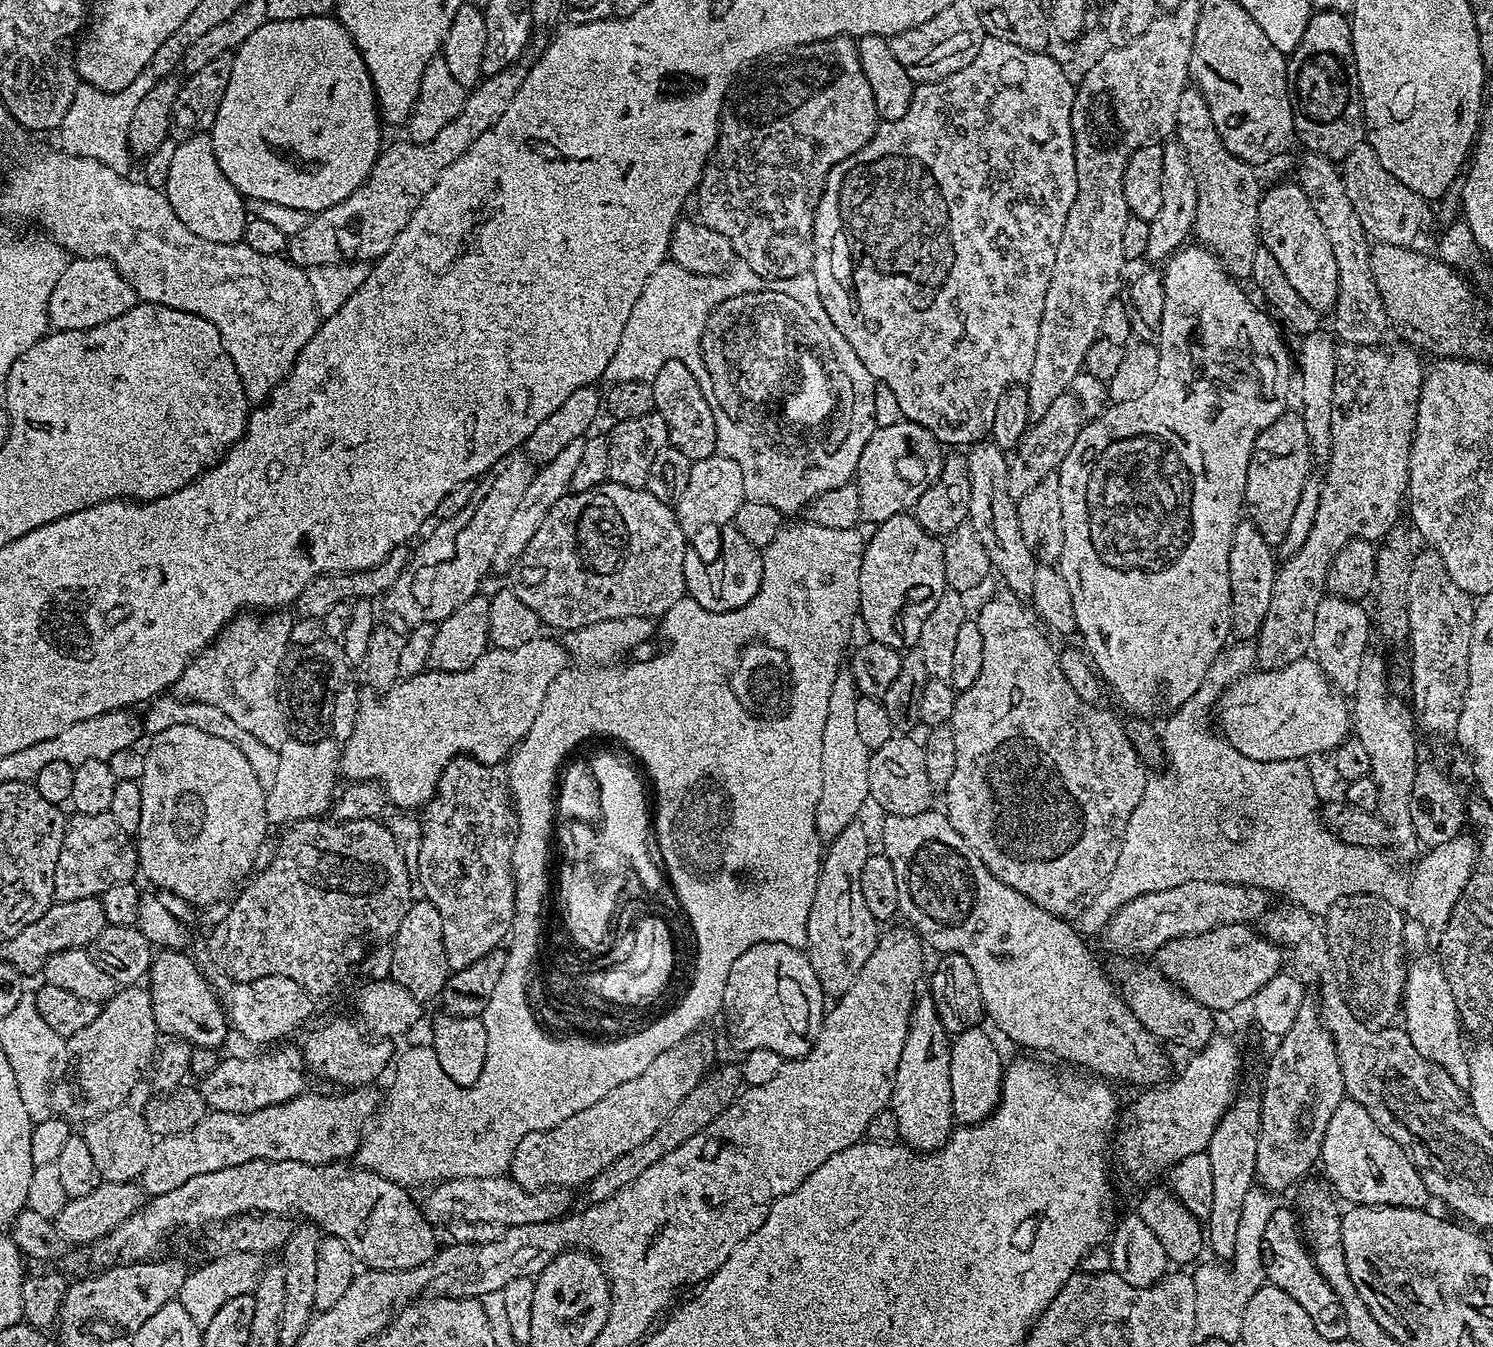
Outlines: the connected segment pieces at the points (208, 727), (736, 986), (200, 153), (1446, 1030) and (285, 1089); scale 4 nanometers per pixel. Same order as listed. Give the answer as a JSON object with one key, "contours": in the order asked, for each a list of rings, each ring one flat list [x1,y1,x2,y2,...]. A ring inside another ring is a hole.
{"contours":[[[161,694,143,709,142,728,149,737,157,736,159,732,175,724,196,726,198,730,206,730,206,734,214,734,214,738,226,738,226,742,234,742,234,746,238,746,238,750,242,750,242,754,246,754,246,762,250,762,250,767,254,769,254,774,258,777,258,782,262,782,264,789,267,790,270,786,274,786,278,775,279,751,266,746,266,742,258,742,258,738,254,738,254,734,242,730,242,726,238,726,238,722,234,722,234,718,230,718,230,714,222,714,222,710,218,710,218,706,210,706,197,700,181,702,175,695]],[[758,942,734,958,734,966,730,966,730,974,726,974,720,1007,728,1040,737,1048,737,1053,761,1048,797,1060,812,1049,812,1043,820,1032,826,1015,826,997,818,982,818,974,814,974,814,966,810,966,807,951,786,946,786,942]],[[211,135,186,136,177,143,170,165,170,178,166,178,162,191,167,196,170,206,174,206,174,214,178,214,178,218,182,218,182,222,186,222,186,226,194,230,194,234,198,234,198,238,216,240,220,244,243,241,246,200,230,182,230,178,222,174,218,166,218,158,214,154]],[[1420,954,1407,965,1402,1001,1402,1027,1407,1032,1414,1050,1422,1054,1429,1065,1446,1070,1454,1082,1464,1086,1469,1083,1469,1049,1464,1048,1464,1036,1460,1022,1460,1011,1456,1008,1454,994,1450,994,1450,982,1442,970,1439,959],[1461,1032,1461,1033,1460,1033],[1464,1035,1464,1036,1463,1036]],[[276,1046,271,1050,264,1050,261,1056,232,1056,229,1058,221,1059,220,1064,218,1065,213,1072,206,1074,206,1078,202,1081,199,1081,198,1087,202,1098,204,1099,205,1109,211,1110,213,1112,229,1112,230,1114,246,1114,247,1112,253,1112,254,1110,262,1110,266,1106,278,1106,282,1102,287,1100,293,1100,295,1096,301,1095,305,1091,304,1088,304,1076,306,1077,306,1069,304,1067,304,1054,299,1047,296,1048,280,1048,284,1046]]]}

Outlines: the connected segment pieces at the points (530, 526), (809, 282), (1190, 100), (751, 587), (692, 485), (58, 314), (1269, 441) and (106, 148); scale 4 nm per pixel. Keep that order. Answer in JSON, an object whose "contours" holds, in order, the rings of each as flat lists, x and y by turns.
{"contours":[[[584,440,570,442,570,446,566,446,566,450,562,450,562,454,555,456,549,464,535,469,530,486,526,486,526,494,522,494,522,502,518,502,518,506,510,518,510,523,502,533,502,542,498,542,498,554,494,554,494,562,491,566,493,573,507,573,511,569,512,563,519,558,522,550,526,550,526,546,530,546,530,538,534,538,538,526,542,526,542,518,546,518,546,514,550,514,550,506,554,506,554,502,558,502,563,496,569,495,570,478,574,478,574,469,578,467,578,458,582,458,583,445]],[[665,262,650,274,650,282,642,286,642,294,638,294,638,302,634,302,634,310,630,310,630,319,626,321,626,330,622,330,622,342,618,342,618,350,614,350,614,358,610,358,610,366,606,366,602,380,611,386,635,380,651,381,662,370,662,366,671,360,682,362,690,369,690,374,703,384,703,393,710,400,711,414,716,415,720,409,713,399,713,386,708,383,710,370,706,370,704,361,705,349,700,347,702,334,710,314,719,304,744,293,766,291,774,296,785,294,790,302,799,302,805,307,810,318,815,319,818,327,832,327,830,316,822,304,818,292,818,282,809,270,802,274,784,279,765,279,754,274,750,266,740,262,723,272,720,276,703,276,690,270,682,270,682,266]],[[1185,86,1182,98,1178,98,1178,114,1174,129,1175,143,1181,144,1186,150,1186,158,1190,162,1190,170,1194,178,1194,186,1198,200,1198,208,1194,214,1194,240,1197,245,1213,252,1218,262,1233,278,1251,277,1254,270,1254,254,1261,248,1260,227,1258,226,1258,206,1262,195,1260,180,1256,177,1257,169,1253,165,1242,162,1222,142,1218,130,1214,126,1214,118,1210,118,1210,106,1206,106,1206,98,1194,86]],[[724,526,720,532,720,553,716,560,707,564,696,550,690,550,684,559,684,586,687,595,706,612,733,612,745,608,758,592,762,584,761,549,756,548,734,526]],[[719,454,694,460,690,470,690,482,682,498,678,498,674,505,676,521,682,526,685,537,692,538,695,532,700,532,703,528,715,529,735,521,738,506,742,506,745,499,742,466,738,466,738,462]],[[82,256,73,259,58,278,58,286,54,286,54,294,50,294,48,322,53,329,61,332,70,330,86,330,94,326,102,326,133,308,138,303,136,292,126,282,126,278,106,258]],[[1285,411,1283,416,1270,422,1270,426,1258,434,1246,474,1244,508,1247,519,1251,520,1258,534,1262,534,1262,538,1266,538,1266,542,1273,546,1279,546,1282,538,1286,538,1286,529,1298,506,1298,498,1302,498,1302,486,1309,480,1308,470,1314,463,1303,415,1293,412]],[[146,70,120,92,103,92,101,88,91,86,77,87,74,102,70,110,66,110,66,118,62,118,58,129,60,140,64,143,61,144,63,151,74,156,94,158,110,166,110,170,127,173,128,163,133,163,134,160,128,150,130,118,134,118,134,106,138,106,146,90,150,90,150,86,154,86,157,79,151,70]]]}

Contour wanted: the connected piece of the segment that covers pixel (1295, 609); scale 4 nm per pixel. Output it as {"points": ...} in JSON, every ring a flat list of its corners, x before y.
{"points":[[1341,343,1336,349,1334,366,1334,395,1330,398,1330,454,1324,468,1318,511,1310,535,1298,549,1298,554,1287,557,1277,567,1274,591,1270,593,1270,606,1266,618,1254,641,1256,664,1265,672,1273,672,1290,662,1298,662,1309,655,1314,638,1314,614,1318,602,1326,594,1330,562,1334,554,1351,540,1379,542,1402,516,1408,494,1408,471,1412,453,1412,435,1416,433,1416,415,1420,388,1424,384,1426,368,1420,365,1421,353,1411,346,1384,349,1370,344]]}

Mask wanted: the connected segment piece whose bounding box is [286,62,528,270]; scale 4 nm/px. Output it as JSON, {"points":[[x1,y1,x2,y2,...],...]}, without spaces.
{"points":[[517,62,502,72,485,75,475,89,467,93,462,114,450,122,450,126,442,126,435,138,430,142,413,144,392,144,383,149,377,156,370,174,342,202,330,206,326,210,309,215,306,226,288,238,287,259,305,270,314,266,330,266,342,264,349,260,361,259,369,262,384,256,386,250,402,234,406,222,418,210,422,198,430,194,434,182,442,178,442,170,446,166,458,162,490,126,502,118,506,106,514,102,514,94,522,86,528,76,528,68]]}

